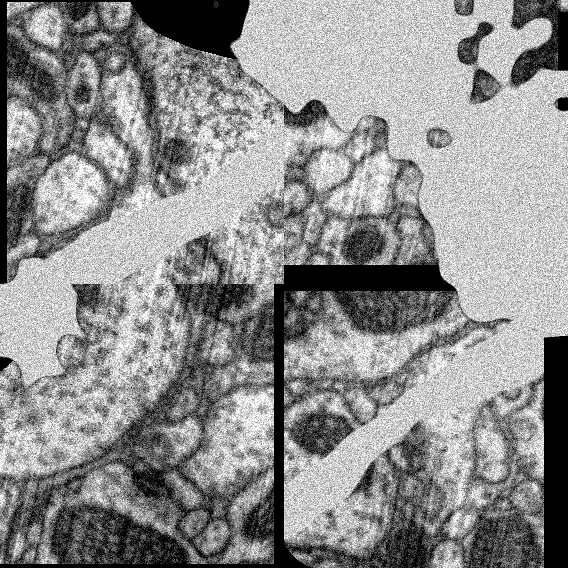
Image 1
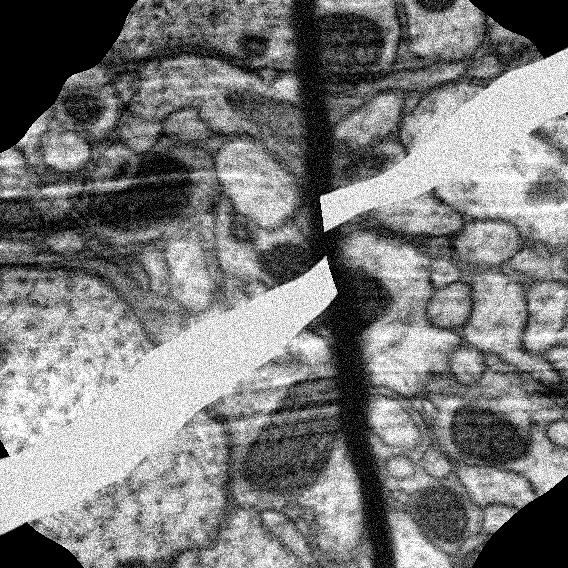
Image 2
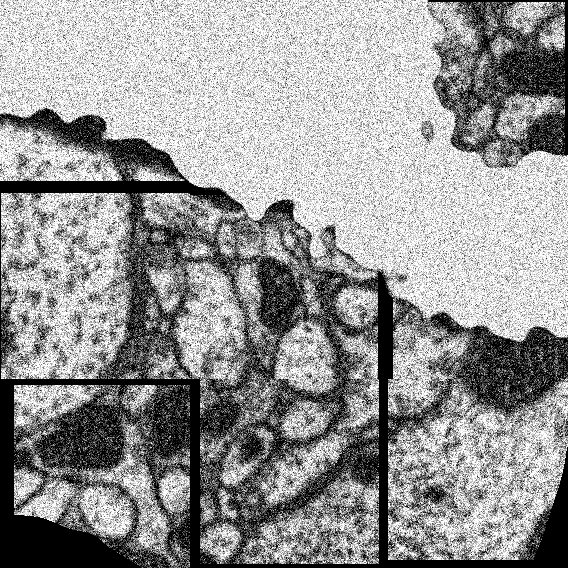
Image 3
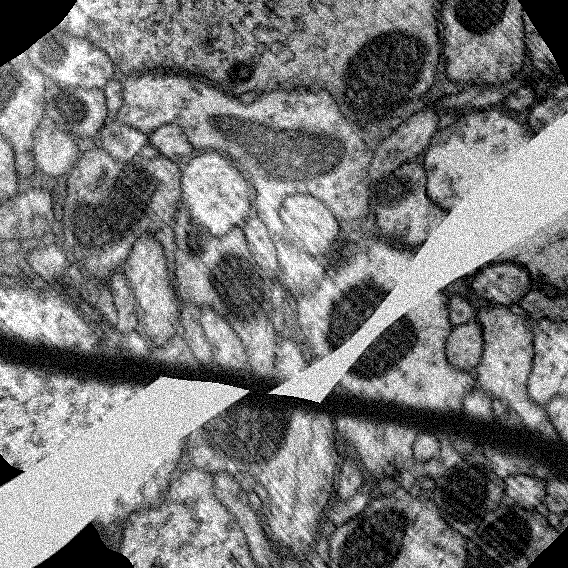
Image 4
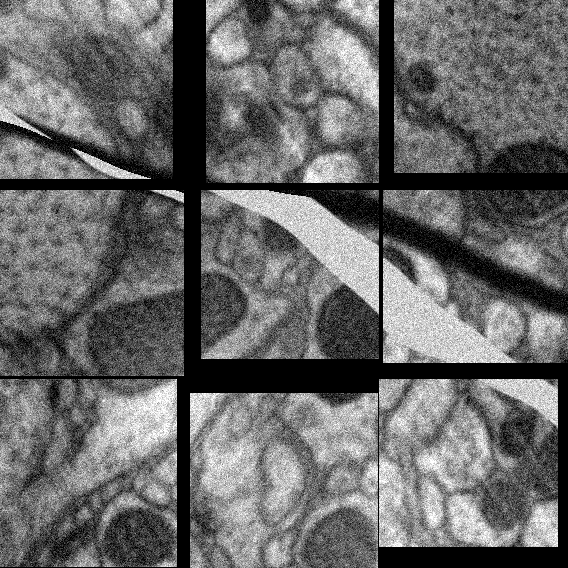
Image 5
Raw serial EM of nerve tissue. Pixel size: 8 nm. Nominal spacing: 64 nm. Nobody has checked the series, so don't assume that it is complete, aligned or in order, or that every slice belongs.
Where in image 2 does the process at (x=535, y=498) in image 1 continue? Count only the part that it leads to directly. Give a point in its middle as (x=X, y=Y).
(x=441, y=386)

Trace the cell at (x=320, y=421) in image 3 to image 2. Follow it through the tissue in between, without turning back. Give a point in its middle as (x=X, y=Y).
(x=183, y=128)

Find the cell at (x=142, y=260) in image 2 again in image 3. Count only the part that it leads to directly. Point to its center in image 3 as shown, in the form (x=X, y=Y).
(x=164, y=271)

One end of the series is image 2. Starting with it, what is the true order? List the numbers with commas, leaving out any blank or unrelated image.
2, 4, 5, 3, 1

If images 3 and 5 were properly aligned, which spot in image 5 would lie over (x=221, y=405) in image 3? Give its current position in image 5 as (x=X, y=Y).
(x=255, y=119)

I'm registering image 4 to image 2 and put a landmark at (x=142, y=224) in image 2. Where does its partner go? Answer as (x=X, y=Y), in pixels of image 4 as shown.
(x=114, y=241)

